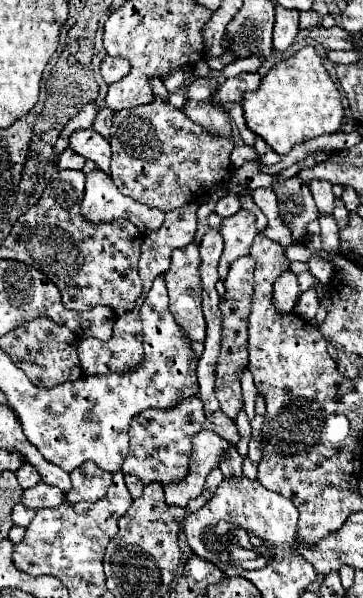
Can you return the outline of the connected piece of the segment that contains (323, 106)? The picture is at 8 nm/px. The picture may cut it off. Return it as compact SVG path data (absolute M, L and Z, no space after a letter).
M314 46L298 50L288 60L270 68L262 78L260 88L244 94L242 110L246 126L280 156L288 154L292 146L322 134L332 134L344 124L340 92L322 66L322 58L316 54Z

